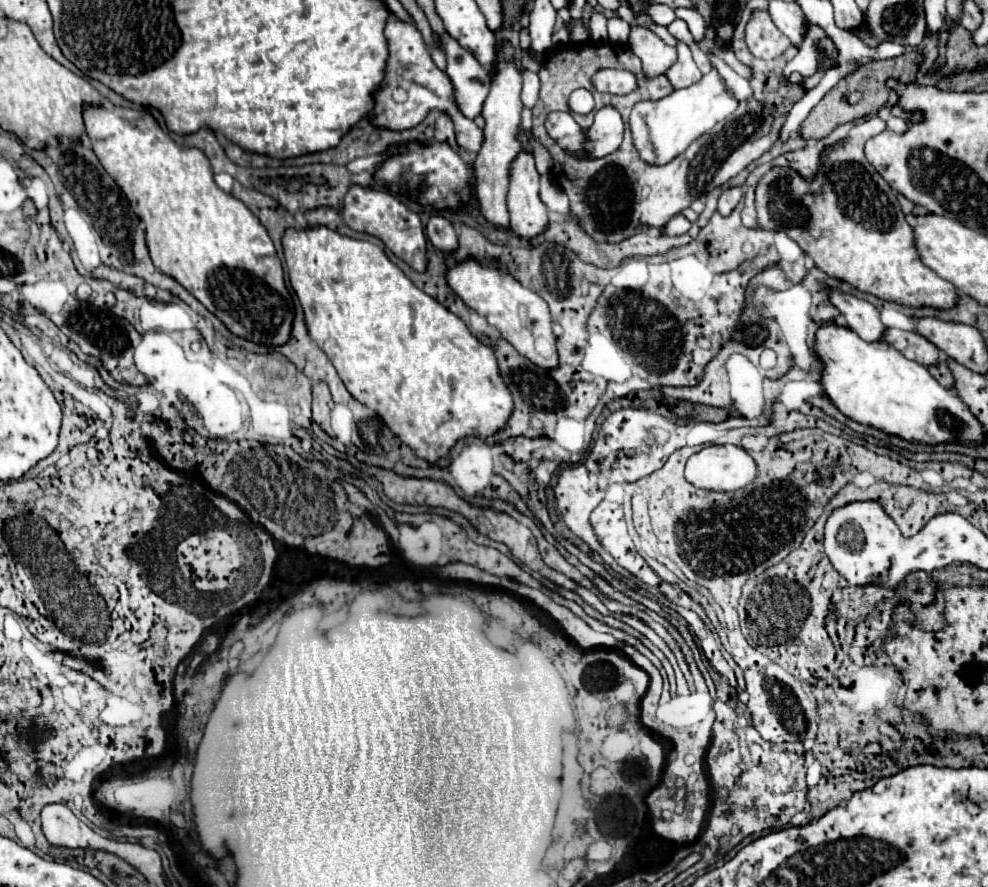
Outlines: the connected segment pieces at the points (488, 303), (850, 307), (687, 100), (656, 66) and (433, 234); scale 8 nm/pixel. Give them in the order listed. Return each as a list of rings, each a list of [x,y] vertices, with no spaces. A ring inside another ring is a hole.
[[[474,258],[454,264],[446,270],[448,288],[462,298],[462,302],[476,310],[480,316],[488,318],[488,324],[498,328],[502,338],[510,342],[522,356],[530,358],[540,368],[556,368],[556,336],[552,332],[552,318],[548,304],[530,288],[522,286],[512,274],[502,272],[498,268],[488,268]]]
[[[828,288],[828,298],[846,318],[848,328],[854,330],[862,340],[868,340],[868,342],[882,340],[882,332],[886,326],[882,324],[878,310],[870,302],[860,300],[836,288]]]
[[[710,70],[702,76],[700,82],[688,88],[674,90],[670,96],[662,100],[638,102],[630,114],[630,130],[644,162],[666,164],[674,156],[682,154],[690,142],[694,142],[720,120],[730,116],[736,108],[738,100],[732,96],[732,92],[728,92],[724,78],[716,70]]]
[[[632,28],[630,48],[642,60],[642,66],[654,74],[664,74],[676,62],[676,48],[664,44],[654,32],[644,28]]]
[[[432,216],[426,224],[426,234],[430,242],[442,252],[452,252],[458,246],[458,240],[454,236],[454,226],[444,216]]]

